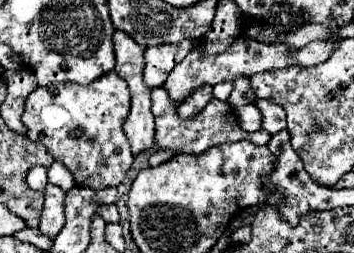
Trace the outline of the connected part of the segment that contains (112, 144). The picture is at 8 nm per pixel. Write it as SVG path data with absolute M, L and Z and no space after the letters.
M112 71L86 87L74 83L52 83L38 87L28 95L22 123L28 127L28 139L46 145L48 153L72 171L76 185L106 189L124 183L134 161L130 143L122 131L128 113L128 85Z

